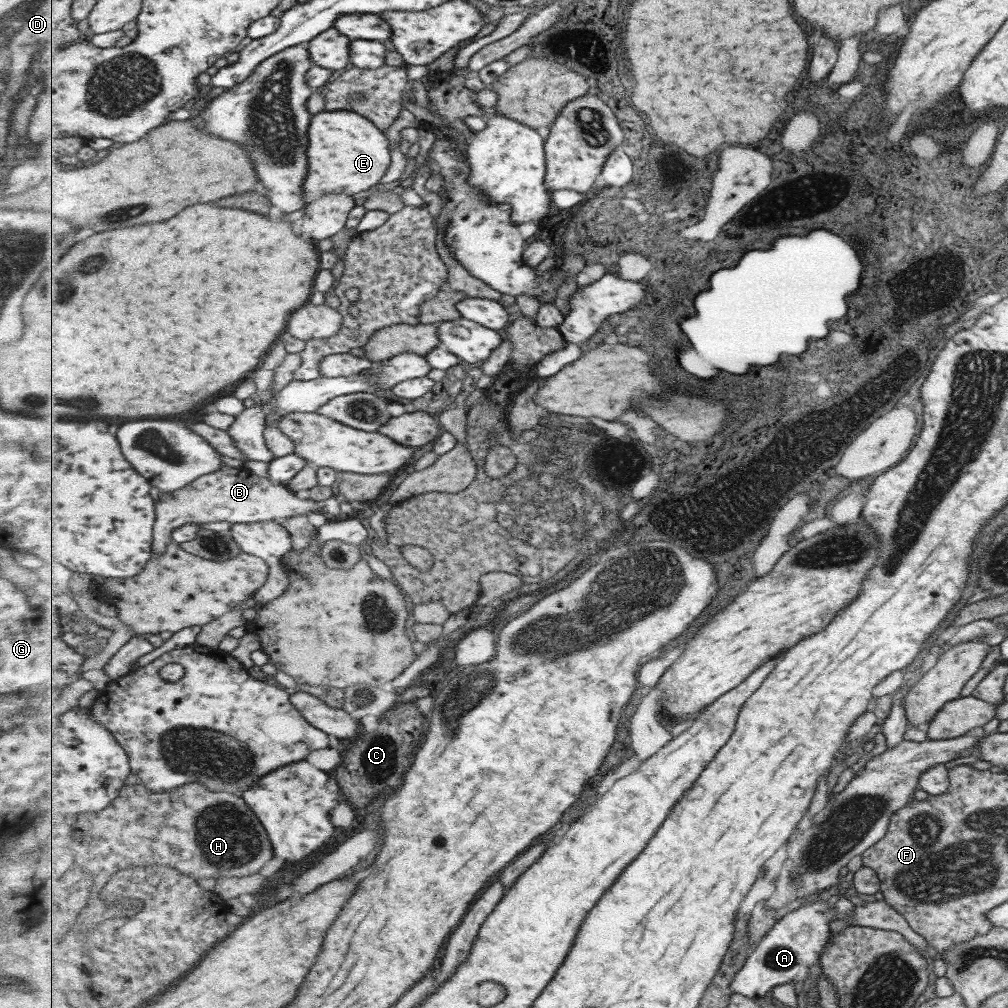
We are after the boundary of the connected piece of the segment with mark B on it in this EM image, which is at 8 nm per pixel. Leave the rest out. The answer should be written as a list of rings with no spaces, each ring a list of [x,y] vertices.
[[[221,465],[219,470],[200,476],[172,493],[161,493],[156,502],[156,525],[153,535],[153,554],[151,558],[161,556],[173,542],[172,532],[191,524],[207,524],[207,522],[254,523],[280,521],[291,517],[299,517],[309,512],[320,512],[324,515],[323,501],[305,499],[292,491],[286,484],[273,482],[269,477],[257,476],[244,465],[232,468]]]

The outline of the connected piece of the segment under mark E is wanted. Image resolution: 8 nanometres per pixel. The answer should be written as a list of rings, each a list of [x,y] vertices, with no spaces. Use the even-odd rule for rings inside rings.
[[[323,110],[312,116],[309,127],[309,171],[305,179],[305,202],[327,193],[359,194],[381,182],[391,166],[391,142],[384,130],[365,115],[350,110]]]

